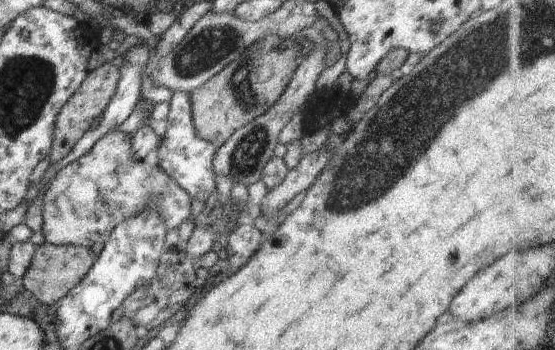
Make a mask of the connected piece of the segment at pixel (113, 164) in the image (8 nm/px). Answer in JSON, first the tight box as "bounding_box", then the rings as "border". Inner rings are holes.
{"bounding_box":[41,132,191,248],"border":[[[109,132],[105,134],[93,147],[64,168],[61,168],[49,183],[44,194],[42,205],[43,225],[41,233],[47,243],[55,245],[72,245],[91,248],[95,243],[105,243],[114,227],[125,218],[137,215],[151,202],[160,205],[165,227],[179,228],[179,225],[191,213],[191,198],[162,170],[154,160],[137,161],[132,158],[131,138],[123,132]]]}

